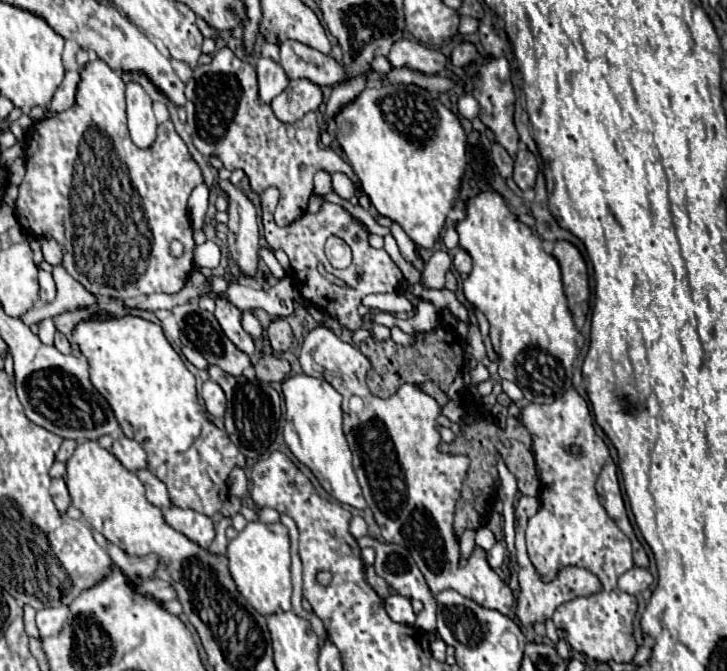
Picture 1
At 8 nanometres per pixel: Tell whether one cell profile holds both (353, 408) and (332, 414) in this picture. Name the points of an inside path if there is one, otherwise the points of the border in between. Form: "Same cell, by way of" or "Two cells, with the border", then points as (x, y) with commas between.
Two cells, with the border (302, 373), (316, 379), (324, 379), (342, 395), (343, 430), (353, 455), (353, 466), (361, 489)

